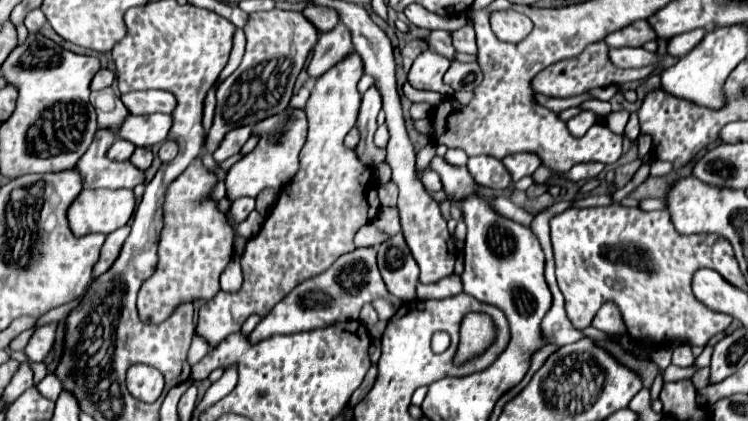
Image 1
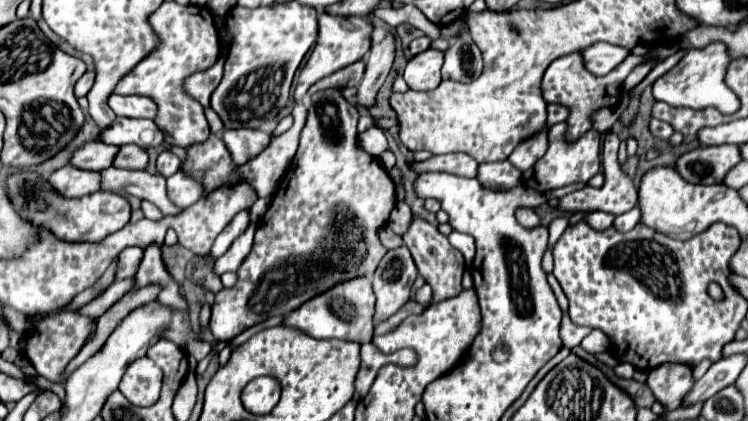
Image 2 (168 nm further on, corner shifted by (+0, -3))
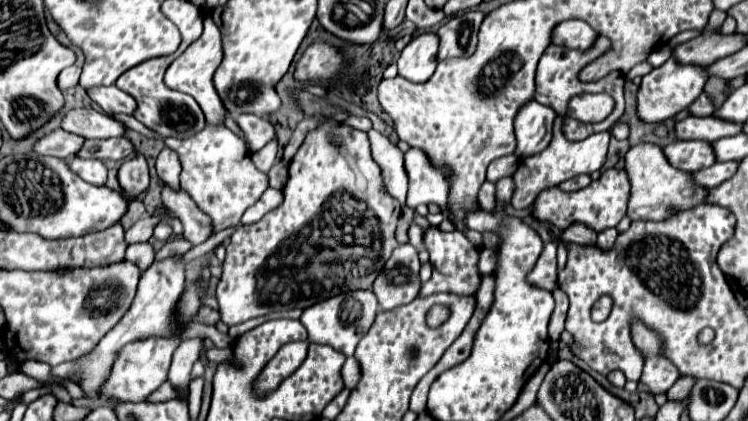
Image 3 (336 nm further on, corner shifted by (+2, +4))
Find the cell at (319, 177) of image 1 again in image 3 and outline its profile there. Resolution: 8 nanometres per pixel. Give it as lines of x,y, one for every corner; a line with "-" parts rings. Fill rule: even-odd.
327,119
319,123
317,129
309,131
305,135
305,141
297,149
295,157
291,159
289,165
289,179
283,187
283,203
269,211
263,219
259,219
253,225
239,225
235,233
231,235
231,245
227,245
227,257
223,263
223,277
217,285
217,301
219,301
219,313
221,321
225,325
237,325
241,321
267,315
271,311
287,311
287,309
305,309
313,303
319,303
323,299
329,299
339,293
347,293
353,289
369,289
383,265
385,259
389,259
391,251
397,247
395,241
395,227
397,219
401,213
401,205
395,197
391,197
383,185
381,177
381,167
373,161
371,157
371,147
369,147
369,137
365,131
357,131
349,125
343,125
335,119
-
337,191
347,191
355,199
363,201
369,209
369,213
377,219
377,227
371,233
381,241
381,257
371,257
369,263
359,265
353,263
357,259
353,257
337,257
333,247
327,245
323,247
323,241
319,241
313,235
313,229
309,227
323,227
323,203
329,201
331,195

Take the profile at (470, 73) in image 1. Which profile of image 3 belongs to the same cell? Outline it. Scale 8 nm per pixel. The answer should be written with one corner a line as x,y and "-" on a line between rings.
467,11
461,13
447,23
443,23
437,31
439,35
439,61
449,57
469,57
477,49
477,31
483,21
483,13

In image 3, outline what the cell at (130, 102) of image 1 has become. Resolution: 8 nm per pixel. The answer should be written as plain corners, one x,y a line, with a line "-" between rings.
115,85
89,89
89,97
109,115
117,115
117,113
133,115
137,109
137,101
129,93
117,89

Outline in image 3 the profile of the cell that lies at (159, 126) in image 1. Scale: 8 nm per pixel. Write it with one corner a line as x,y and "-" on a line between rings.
91,107
85,109
73,109
63,117
63,129
87,139
109,139
109,137
123,137
127,127
103,113
103,111
95,111

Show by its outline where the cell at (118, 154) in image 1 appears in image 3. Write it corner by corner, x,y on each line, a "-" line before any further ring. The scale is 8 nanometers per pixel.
63,129
53,131
51,135
43,137
37,145
35,151
39,155
51,155
51,157
59,157
59,159
69,159
73,155
77,155
77,149
81,149
81,145
85,143
83,137
77,137
73,133
65,133

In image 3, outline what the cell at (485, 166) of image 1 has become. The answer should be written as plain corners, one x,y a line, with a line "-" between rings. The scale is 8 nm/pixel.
505,155
505,157
499,157
495,159
489,169
487,169
487,179
489,181
499,181
503,177
509,177
517,171
517,159
515,155

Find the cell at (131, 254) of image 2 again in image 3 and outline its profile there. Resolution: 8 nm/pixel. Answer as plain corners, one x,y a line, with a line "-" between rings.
147,241
145,243
129,245
127,253
125,253
125,259
135,263
141,271
145,271
153,263
153,257
155,257
155,251
153,251
153,247

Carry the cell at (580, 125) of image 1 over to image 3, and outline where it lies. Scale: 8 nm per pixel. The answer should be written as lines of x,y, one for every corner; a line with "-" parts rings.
561,117
555,119
555,125
553,125
553,139
549,143
547,149
543,149
541,153
537,155
531,155
531,157
525,157
513,179
515,179
515,193
513,193
513,207
515,209
525,209
533,203
533,199
543,191
543,189
549,189
549,187
555,187
559,185
561,181
565,179
571,179
575,175
581,175
581,173
593,173
593,171
599,171
605,163
605,155
607,155
607,145
609,145
609,133
593,133
591,137
583,139
583,141
567,141
561,133

